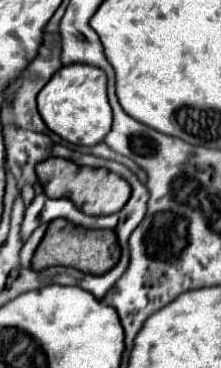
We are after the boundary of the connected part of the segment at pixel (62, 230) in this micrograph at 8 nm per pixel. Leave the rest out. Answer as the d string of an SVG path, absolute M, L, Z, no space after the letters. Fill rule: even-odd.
M55 219L49 223L45 237L33 255L31 269L41 271L41 269L47 269L53 265L63 265L63 267L79 269L89 275L103 275L115 267L115 263L119 261L119 255L121 255L121 249L119 249L119 243L117 243L117 237L113 231L85 229L85 227L73 225L65 219Z

